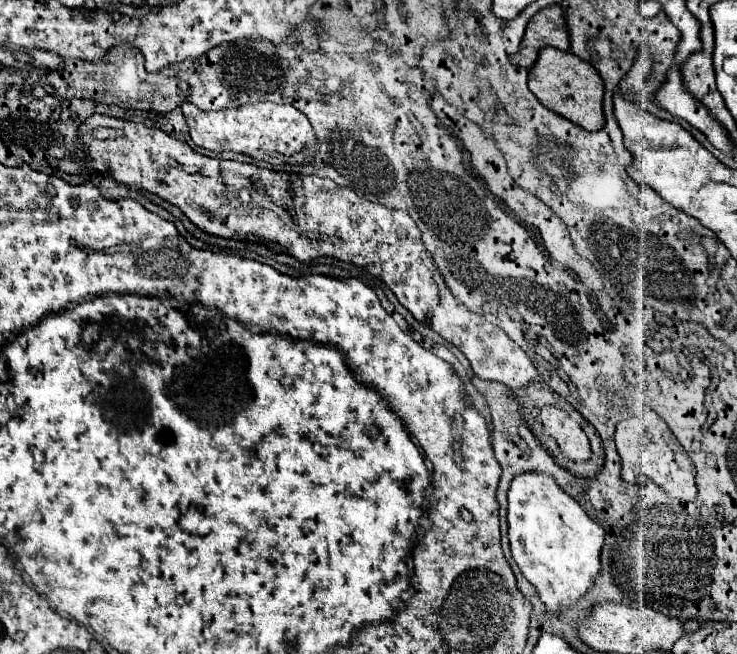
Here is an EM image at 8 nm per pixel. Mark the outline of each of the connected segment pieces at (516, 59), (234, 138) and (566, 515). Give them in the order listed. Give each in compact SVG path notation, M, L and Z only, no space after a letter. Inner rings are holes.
M549 5L541 9L527 25L519 53L511 57L511 63L517 67L531 69L537 61L537 55L543 47L557 47L569 51L569 31L565 23L565 13L559 5Z
M263 101L227 111L201 111L191 103L183 103L181 109L189 125L191 141L197 147L209 151L235 151L245 155L249 151L255 151L257 159L263 159L275 167L303 165L309 163L317 153L317 139L309 119L293 105L277 105L271 101ZM287 157L295 157L297 161L285 161Z
M527 471L513 477L507 491L509 501L509 541L511 553L525 579L537 589L547 611L559 615L575 605L591 587L601 571L599 553L605 529L593 521L581 505L567 495L551 475Z

